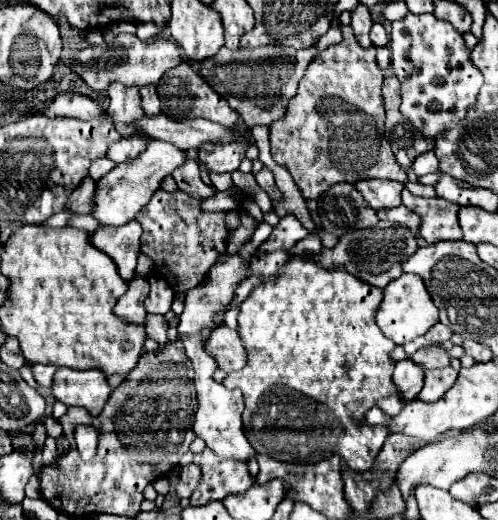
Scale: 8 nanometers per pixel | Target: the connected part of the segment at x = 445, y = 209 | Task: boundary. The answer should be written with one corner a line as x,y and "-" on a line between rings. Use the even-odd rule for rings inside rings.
408,188
402,190
402,204
410,208
410,212
418,212
422,220
420,236
428,242
440,240
462,240
462,230
458,224
458,204
444,198
420,198
414,196

